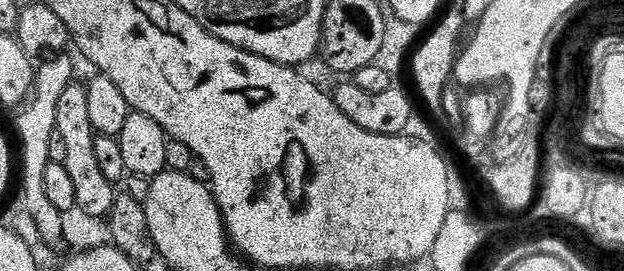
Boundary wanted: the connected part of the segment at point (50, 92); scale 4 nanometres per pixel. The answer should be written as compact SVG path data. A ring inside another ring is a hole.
M67 55L51 57L33 75L32 95L21 105L16 122L20 144L22 146L22 210L29 214L36 223L40 241L43 245L55 250L65 243L63 238L62 212L47 200L43 189L43 171L51 163L49 158L50 138L53 136L57 122L58 101L66 87L73 83L74 66Z

